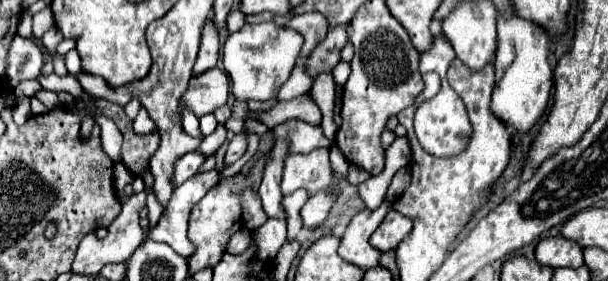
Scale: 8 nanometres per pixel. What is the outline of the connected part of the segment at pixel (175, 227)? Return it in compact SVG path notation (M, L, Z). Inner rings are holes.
M218 171L194 175L192 181L182 183L174 189L160 221L146 233L152 241L168 243L178 255L192 255L192 243L188 243L188 215L190 209L218 183Z

